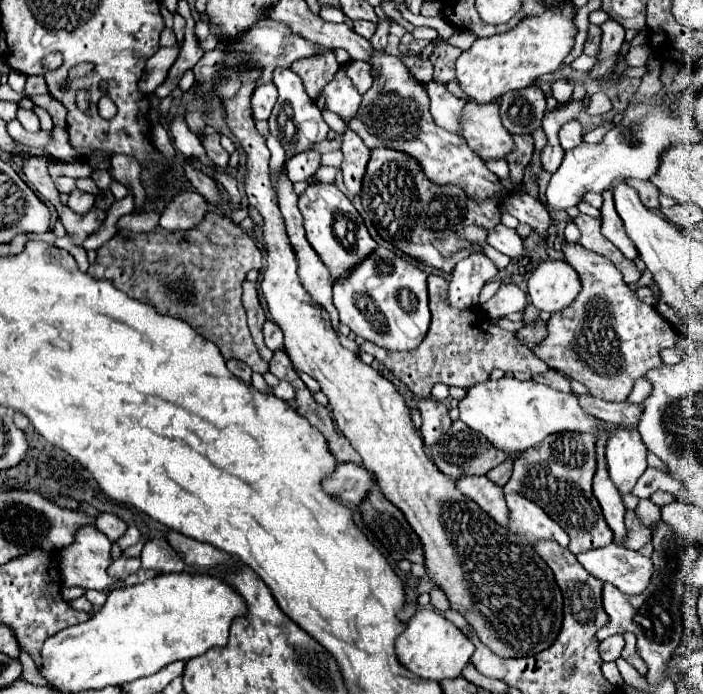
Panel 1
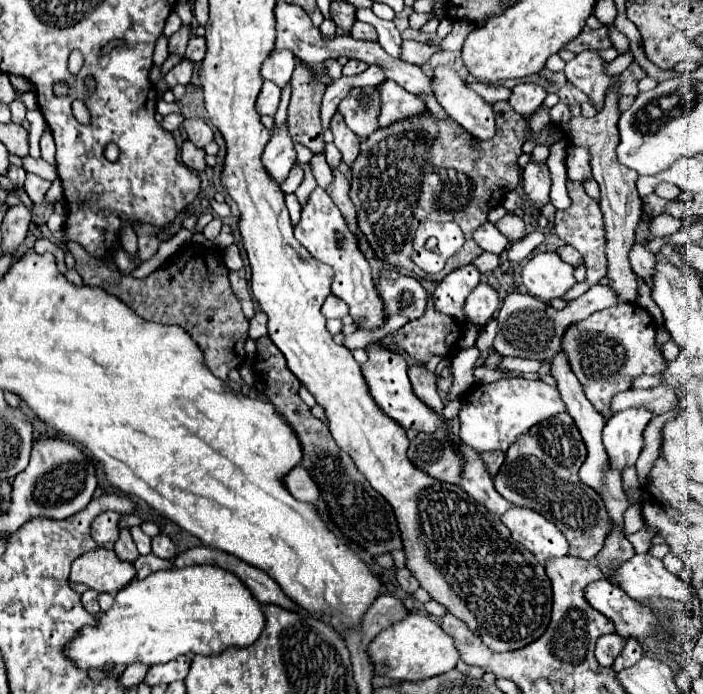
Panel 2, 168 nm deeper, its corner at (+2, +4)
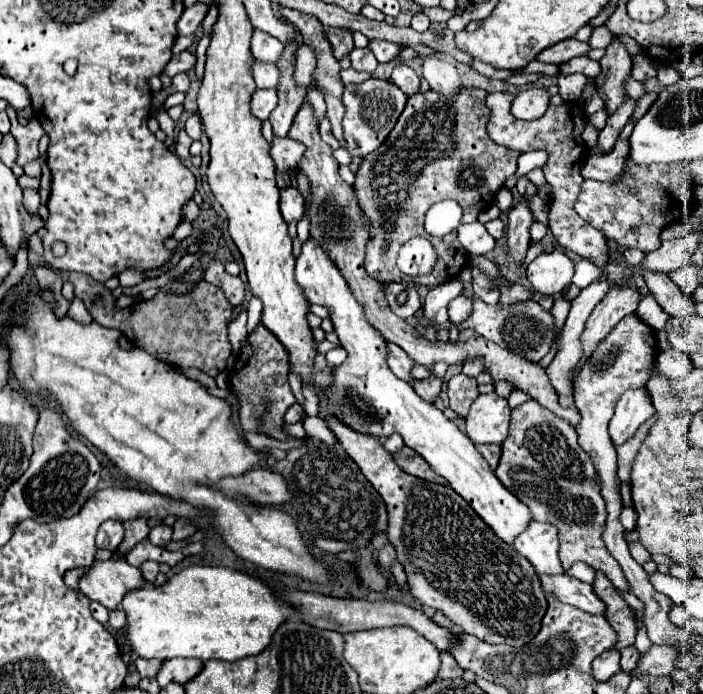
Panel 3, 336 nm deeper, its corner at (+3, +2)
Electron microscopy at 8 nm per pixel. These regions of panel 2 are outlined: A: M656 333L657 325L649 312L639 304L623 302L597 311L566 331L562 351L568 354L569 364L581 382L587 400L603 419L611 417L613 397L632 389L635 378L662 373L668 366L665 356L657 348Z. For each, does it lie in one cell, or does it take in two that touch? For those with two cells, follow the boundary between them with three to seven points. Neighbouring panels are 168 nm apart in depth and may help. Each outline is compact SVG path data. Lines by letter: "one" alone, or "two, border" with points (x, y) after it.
A: one

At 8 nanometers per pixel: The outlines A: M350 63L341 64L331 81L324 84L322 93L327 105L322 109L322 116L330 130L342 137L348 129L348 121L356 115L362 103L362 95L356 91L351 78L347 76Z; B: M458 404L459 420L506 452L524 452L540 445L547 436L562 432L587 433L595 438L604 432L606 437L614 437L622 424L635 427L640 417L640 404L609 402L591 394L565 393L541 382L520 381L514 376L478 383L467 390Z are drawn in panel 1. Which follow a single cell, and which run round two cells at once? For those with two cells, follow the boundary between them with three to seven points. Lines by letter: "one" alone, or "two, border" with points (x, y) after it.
A: two, border (325, 106), (328, 106), (347, 122)
B: two, border (575, 395), (574, 397), (578, 404), (589, 414), (602, 420), (613, 422), (618, 427)

